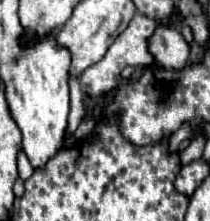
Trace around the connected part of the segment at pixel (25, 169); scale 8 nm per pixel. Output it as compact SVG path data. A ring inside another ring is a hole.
M20 151L20 155L18 155L18 175L20 175L20 179L22 179L22 181L26 181L32 173L34 173L32 165L28 163L28 159L26 159L24 151Z

